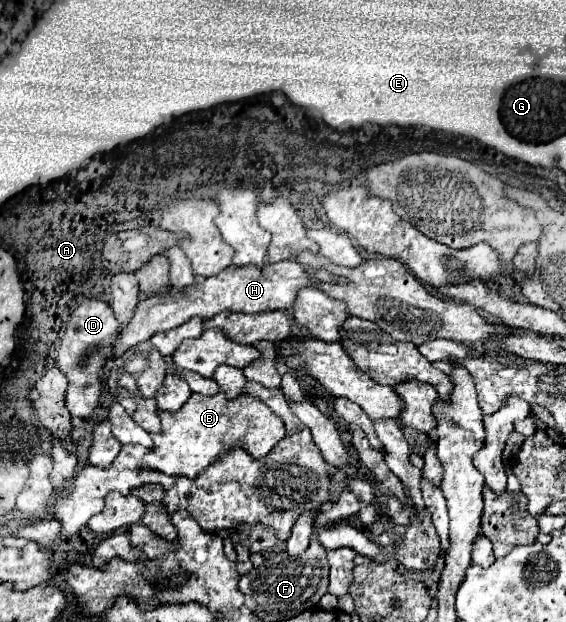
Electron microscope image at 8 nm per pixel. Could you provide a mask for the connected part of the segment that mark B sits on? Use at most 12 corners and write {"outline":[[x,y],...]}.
{"outline":[[191,394],[159,410],[139,468],[195,478],[243,448],[267,456],[283,422],[257,398]]}

